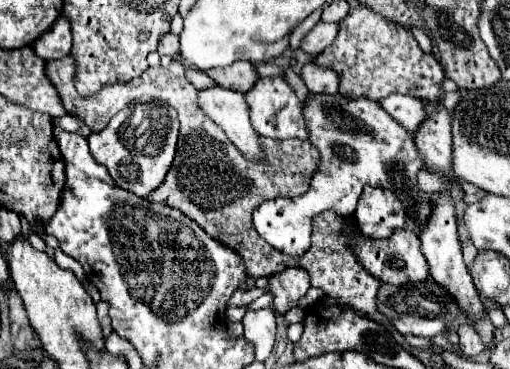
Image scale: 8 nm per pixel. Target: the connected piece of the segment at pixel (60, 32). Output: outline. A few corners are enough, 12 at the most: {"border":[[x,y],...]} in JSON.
{"border":[[59,16],[33,42],[43,60],[71,52],[71,24]]}

